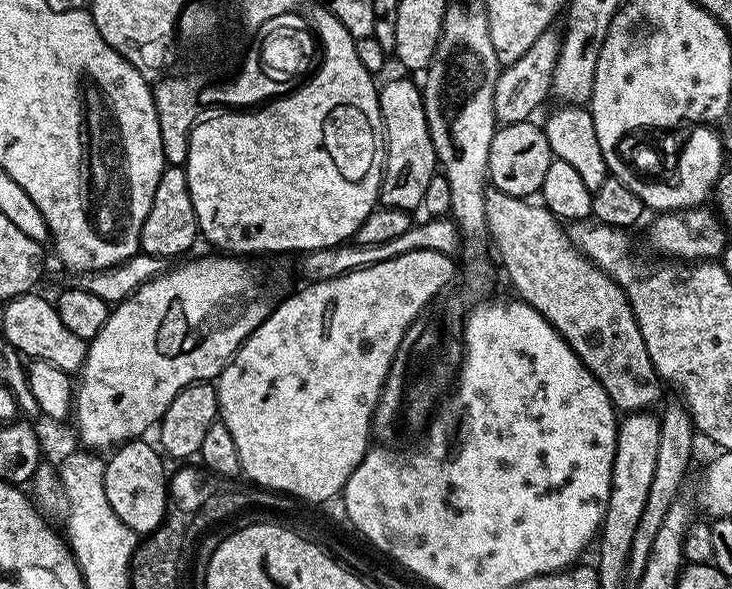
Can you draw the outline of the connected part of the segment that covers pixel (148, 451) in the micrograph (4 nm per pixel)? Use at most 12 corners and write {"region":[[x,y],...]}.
{"region":[[147,439],[104,465],[106,499],[130,530],[153,532],[168,505],[165,457]]}

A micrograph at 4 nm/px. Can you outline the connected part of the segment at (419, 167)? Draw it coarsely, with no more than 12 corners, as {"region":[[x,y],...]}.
{"region":[[379,85],[384,177],[379,203],[420,208],[438,174],[424,94]]}

